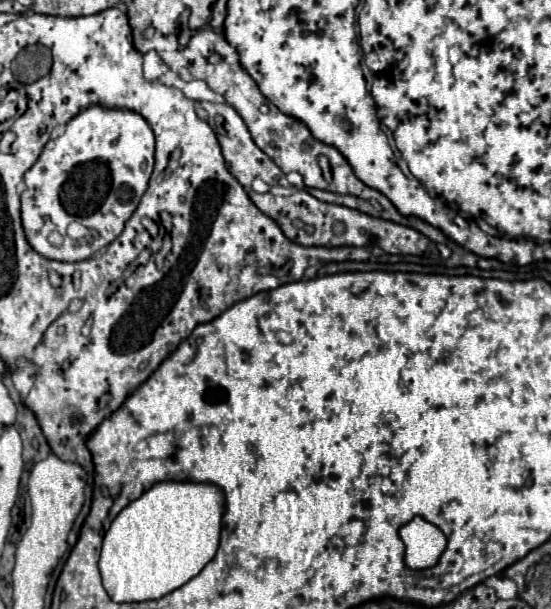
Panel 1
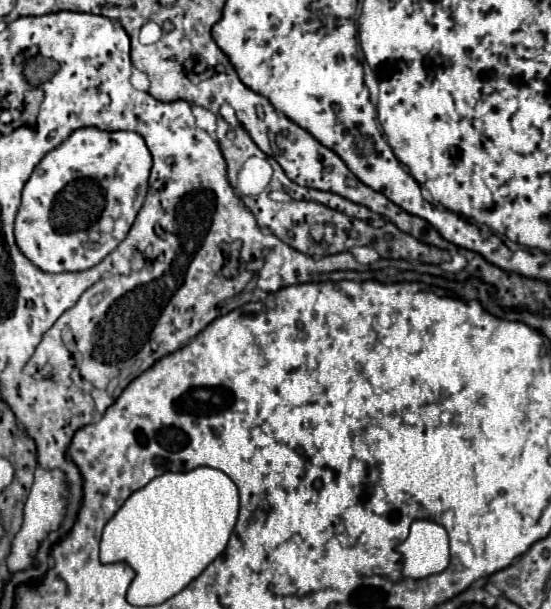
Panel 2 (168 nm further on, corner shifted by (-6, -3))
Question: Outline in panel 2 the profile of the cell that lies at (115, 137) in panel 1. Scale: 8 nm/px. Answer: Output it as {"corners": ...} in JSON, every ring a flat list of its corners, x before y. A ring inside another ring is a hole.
{"corners":[[94,127,74,131,62,145,52,149,34,169,32,177,26,181,22,191,22,203,16,213,14,237,16,245,26,259,30,259,38,269,46,273,64,271,84,271,98,265,110,251,114,251,120,241,130,231,138,209,144,203,148,191,148,175,152,169,152,157,146,143,138,133,130,131,100,131],[110,217,114,229,110,235,102,235,98,221],[84,243,94,243,94,249,86,249]]}

